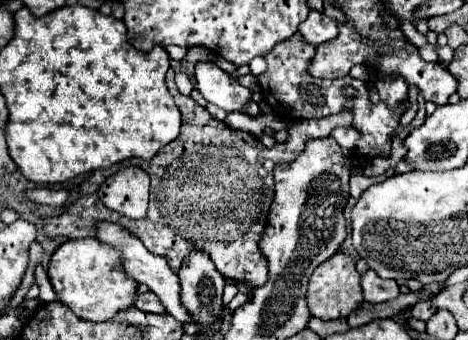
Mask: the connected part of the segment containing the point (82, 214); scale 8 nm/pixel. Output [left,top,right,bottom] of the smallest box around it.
[42,69,352,287]

